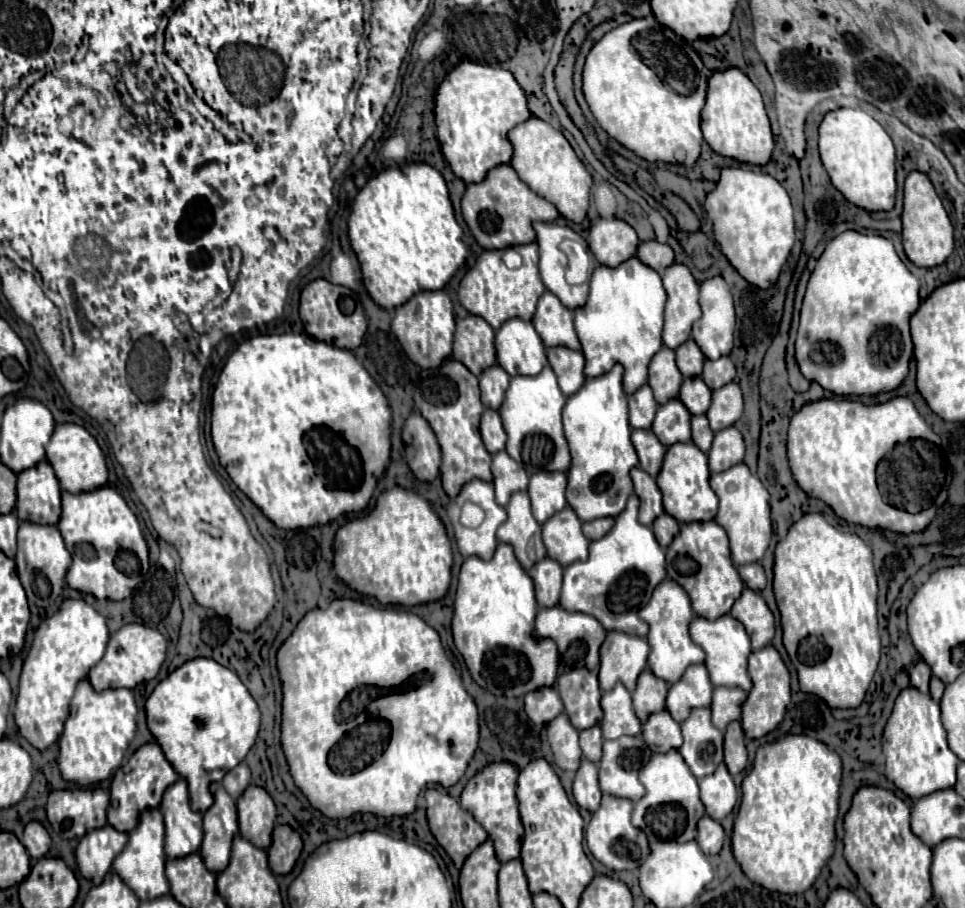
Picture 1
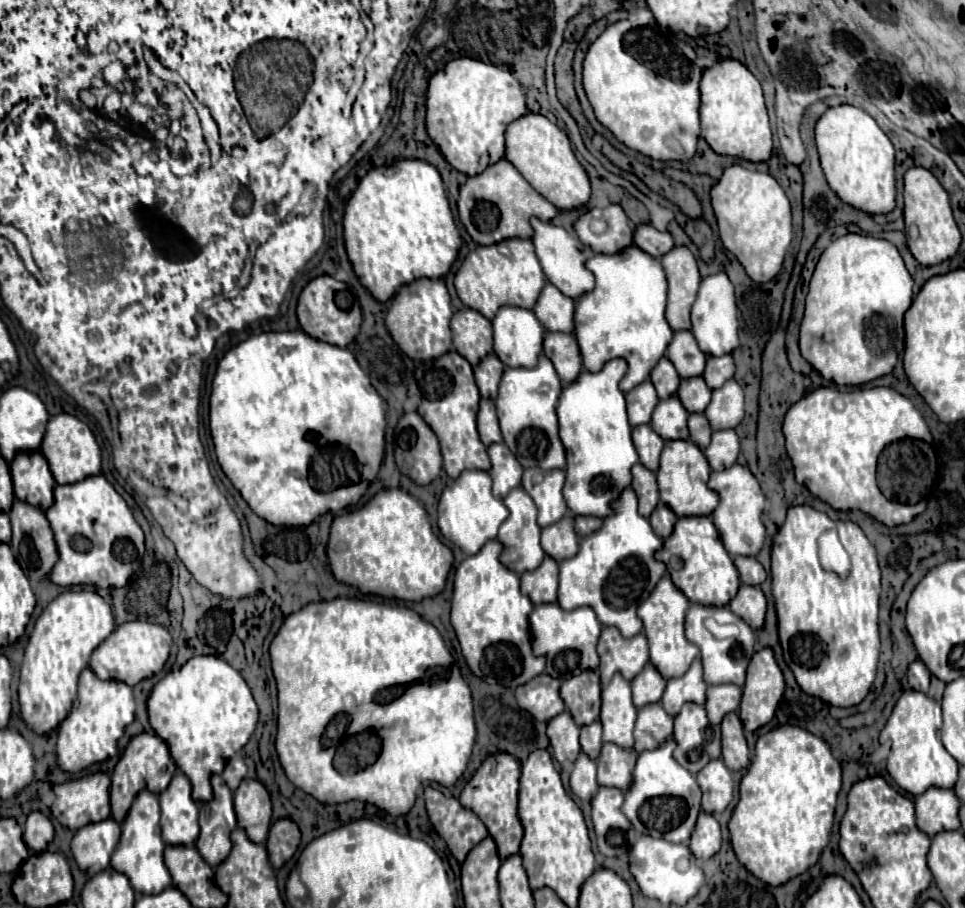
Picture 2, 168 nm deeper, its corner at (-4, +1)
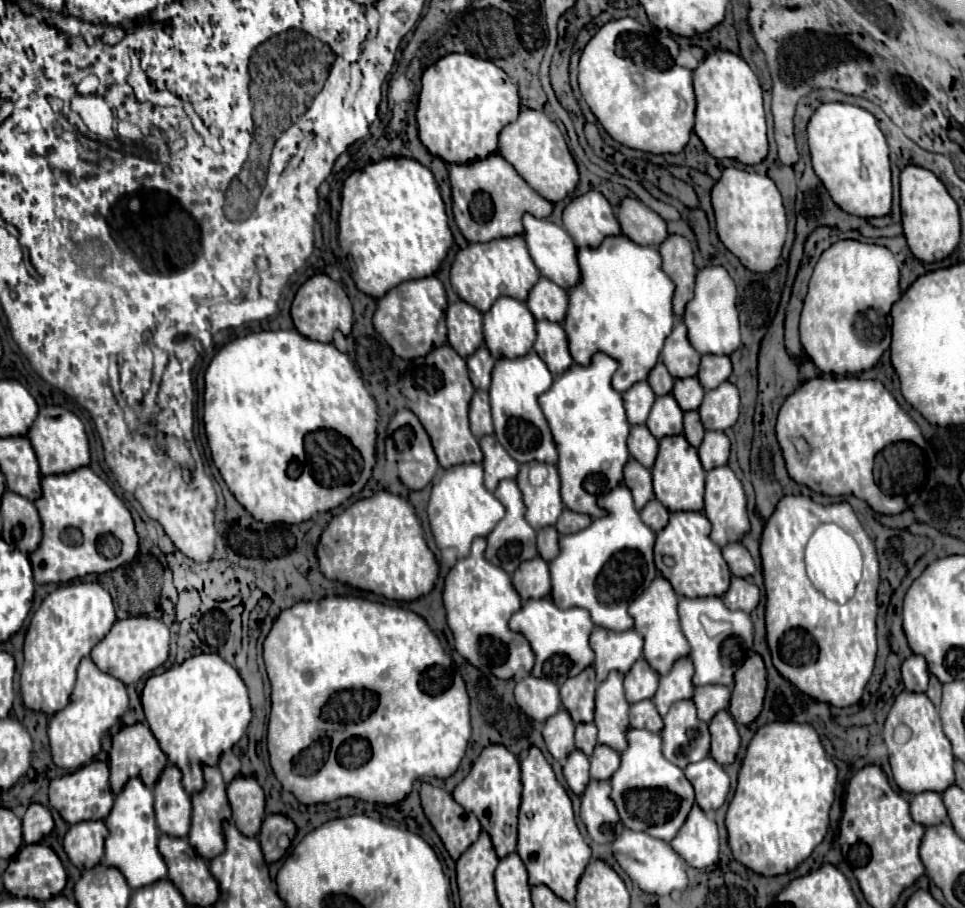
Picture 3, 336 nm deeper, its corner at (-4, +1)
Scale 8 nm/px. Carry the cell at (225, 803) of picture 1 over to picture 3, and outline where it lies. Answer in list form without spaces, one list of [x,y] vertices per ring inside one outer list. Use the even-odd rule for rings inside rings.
[[[203,767],[205,773],[205,789],[201,793],[193,795],[193,817],[191,817],[191,831],[189,831],[189,843],[195,847],[195,853],[211,861],[225,849],[225,837],[223,837],[223,821],[231,819],[231,807],[227,801],[227,785],[221,777],[221,771],[217,767]]]

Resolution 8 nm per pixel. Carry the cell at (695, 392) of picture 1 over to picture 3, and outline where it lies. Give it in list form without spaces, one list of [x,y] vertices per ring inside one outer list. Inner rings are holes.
[[[697,377],[691,379],[675,379],[675,387],[673,387],[673,397],[677,399],[679,407],[683,411],[695,411],[701,401],[703,401],[705,389],[701,387]]]

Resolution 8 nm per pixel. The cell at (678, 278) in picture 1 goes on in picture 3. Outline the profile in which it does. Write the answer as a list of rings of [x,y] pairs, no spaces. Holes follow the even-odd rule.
[[[669,235],[661,243],[659,253],[663,257],[663,271],[675,283],[673,313],[675,317],[683,317],[685,305],[691,301],[691,295],[695,291],[695,275],[697,275],[691,245],[681,235]]]

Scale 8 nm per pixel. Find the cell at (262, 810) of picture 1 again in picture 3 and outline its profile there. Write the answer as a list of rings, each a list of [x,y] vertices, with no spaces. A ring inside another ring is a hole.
[[[235,777],[227,787],[233,821],[247,837],[257,837],[265,817],[265,793],[253,777]]]

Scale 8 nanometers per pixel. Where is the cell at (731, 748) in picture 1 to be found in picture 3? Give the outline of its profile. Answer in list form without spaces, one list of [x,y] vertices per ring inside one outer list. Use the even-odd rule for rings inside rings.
[[[725,709],[719,711],[713,717],[709,731],[711,731],[711,757],[719,765],[733,763],[741,747],[741,737],[735,727],[735,721],[731,719],[731,713]]]

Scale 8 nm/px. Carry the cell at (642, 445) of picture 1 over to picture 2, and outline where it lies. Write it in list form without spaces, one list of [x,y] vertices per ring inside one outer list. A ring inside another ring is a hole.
[[[649,425],[633,427],[631,437],[633,437],[633,445],[639,455],[639,463],[651,471],[657,471],[659,469],[659,455],[661,455],[665,441],[659,439],[659,435],[655,435],[655,431],[651,431]]]

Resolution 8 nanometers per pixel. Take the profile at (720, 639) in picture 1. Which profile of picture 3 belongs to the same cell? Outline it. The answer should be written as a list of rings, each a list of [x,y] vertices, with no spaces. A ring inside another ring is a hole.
[[[681,597],[681,601],[679,601],[679,619],[681,619],[683,635],[687,637],[687,641],[691,645],[691,655],[689,657],[693,659],[693,665],[695,665],[693,683],[695,685],[717,683],[717,685],[731,687],[731,683],[735,683],[735,677],[733,677],[735,671],[749,657],[751,647],[753,647],[753,623],[751,623],[751,617],[747,613],[743,613],[743,611],[727,609],[727,605],[719,597],[707,597],[707,599]],[[699,615],[707,615],[713,621],[727,621],[727,623],[731,623],[731,631],[721,633],[717,637],[707,637],[707,633],[703,631],[703,625],[699,623]]]

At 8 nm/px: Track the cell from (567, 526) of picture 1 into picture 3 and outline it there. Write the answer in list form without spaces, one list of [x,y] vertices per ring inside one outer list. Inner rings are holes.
[[[543,527],[537,531],[537,549],[547,561],[553,561],[559,555],[559,533],[555,527]]]

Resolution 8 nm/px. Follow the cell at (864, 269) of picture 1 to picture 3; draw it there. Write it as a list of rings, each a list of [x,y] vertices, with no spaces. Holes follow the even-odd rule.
[[[855,239],[833,243],[815,265],[801,311],[805,353],[823,373],[869,371],[891,347],[891,307],[899,297],[899,267],[887,247]]]

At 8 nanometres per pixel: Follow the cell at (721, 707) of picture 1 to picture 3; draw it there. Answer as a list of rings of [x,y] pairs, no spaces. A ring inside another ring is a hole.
[[[703,685],[695,689],[693,703],[697,705],[699,719],[709,723],[717,711],[727,709],[727,703],[731,703],[731,689],[723,685]]]

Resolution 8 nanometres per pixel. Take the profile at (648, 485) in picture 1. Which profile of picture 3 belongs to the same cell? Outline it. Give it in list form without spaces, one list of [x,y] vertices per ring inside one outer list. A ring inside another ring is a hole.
[[[629,459],[625,465],[625,485],[631,489],[633,499],[635,499],[635,509],[641,511],[651,499],[653,499],[653,479],[651,471],[645,469],[641,463],[635,459]]]

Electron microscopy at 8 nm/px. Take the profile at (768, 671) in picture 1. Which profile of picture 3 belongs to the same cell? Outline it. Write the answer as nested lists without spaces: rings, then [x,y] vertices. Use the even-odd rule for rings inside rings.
[[[751,655],[735,673],[735,687],[731,695],[731,715],[737,723],[749,725],[763,711],[767,693],[767,671],[761,655]]]

